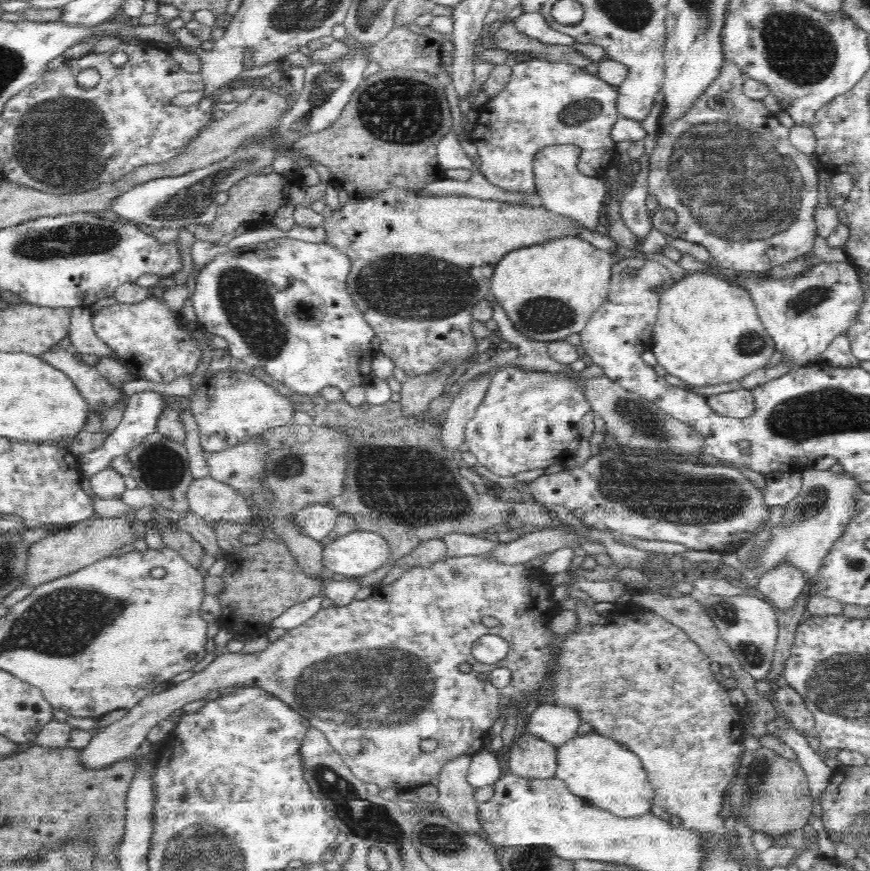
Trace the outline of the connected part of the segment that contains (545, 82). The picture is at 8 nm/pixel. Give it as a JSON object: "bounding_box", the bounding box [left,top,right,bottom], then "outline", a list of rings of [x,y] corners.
{"bounding_box":[469,58,619,194],"outline":[[[542,58],[520,61],[512,67],[512,74],[505,88],[477,109],[479,118],[474,124],[473,135],[469,137],[482,160],[477,171],[502,190],[534,194],[533,160],[536,152],[545,146],[575,144],[581,150],[578,171],[586,176],[603,178],[616,157],[614,141],[610,137],[612,126],[619,116],[616,98],[617,86],[608,84],[597,75],[589,74],[583,67],[575,67],[567,62],[550,62]]]}

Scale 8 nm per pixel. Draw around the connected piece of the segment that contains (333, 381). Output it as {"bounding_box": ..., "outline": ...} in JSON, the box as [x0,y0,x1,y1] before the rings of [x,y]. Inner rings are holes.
{"bounding_box":[191,238,376,396],"outline":[[[275,238],[267,242],[251,244],[234,250],[228,250],[220,254],[204,268],[202,268],[195,278],[195,290],[191,296],[191,301],[196,311],[196,322],[201,328],[209,333],[222,336],[228,343],[228,350],[232,357],[240,361],[256,372],[266,370],[272,378],[280,380],[282,384],[290,386],[293,392],[303,396],[316,396],[323,388],[335,386],[342,393],[346,392],[352,386],[365,387],[372,380],[372,362],[376,351],[372,348],[370,342],[375,336],[372,327],[364,320],[364,315],[354,306],[352,297],[348,294],[345,282],[348,273],[351,271],[351,260],[340,252],[335,246],[328,243],[309,243],[293,238]]]}

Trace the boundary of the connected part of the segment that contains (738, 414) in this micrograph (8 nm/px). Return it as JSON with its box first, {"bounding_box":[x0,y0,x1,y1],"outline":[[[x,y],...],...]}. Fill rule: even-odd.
{"bounding_box":[706,388,755,418],"outline":[[[741,388],[706,397],[708,406],[722,417],[748,418],[754,414],[755,399],[750,390]]]}

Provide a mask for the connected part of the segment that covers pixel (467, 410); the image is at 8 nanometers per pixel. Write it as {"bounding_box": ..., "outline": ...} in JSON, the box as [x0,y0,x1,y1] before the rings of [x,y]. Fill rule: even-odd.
{"bounding_box":[440,365,508,452],"outline":[[[500,365],[492,369],[489,374],[480,374],[480,376],[466,382],[461,388],[459,396],[449,408],[445,424],[441,426],[440,440],[447,450],[460,450],[460,452],[469,450],[469,446],[464,441],[466,426],[468,422],[472,421],[476,407],[482,403],[484,396],[486,396],[492,373],[496,372],[498,368],[504,368],[504,366],[508,365]]]}

